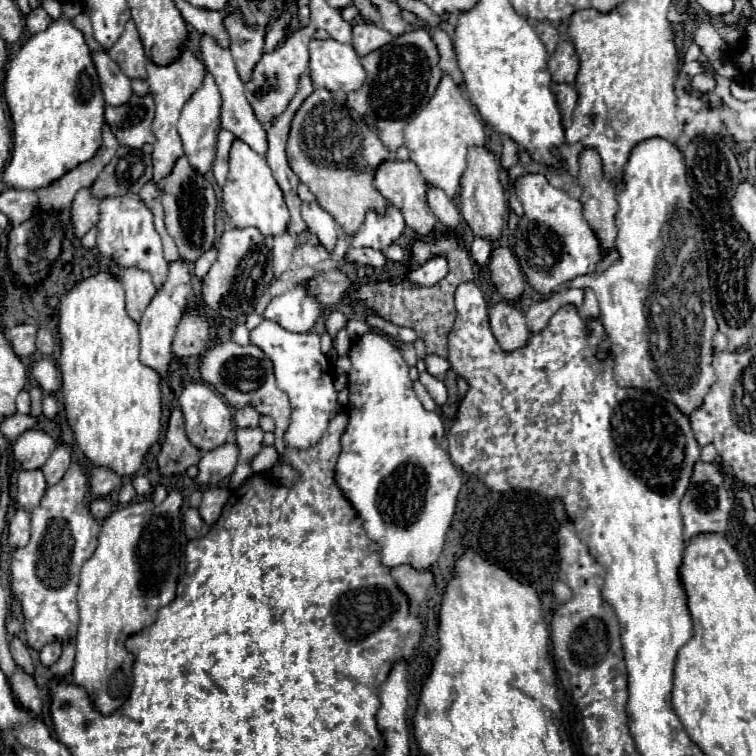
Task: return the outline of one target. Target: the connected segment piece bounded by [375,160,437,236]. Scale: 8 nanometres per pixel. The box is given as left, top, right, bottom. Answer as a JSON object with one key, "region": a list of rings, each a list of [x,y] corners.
{"region":[[[387,160],[385,164],[381,164],[381,168],[377,168],[377,176],[375,176],[375,186],[381,192],[381,196],[393,204],[397,210],[401,210],[405,224],[417,234],[417,236],[427,236],[435,224],[437,218],[431,212],[431,208],[427,206],[427,186],[425,180],[419,172],[419,168],[413,162],[397,162],[397,160]]]}

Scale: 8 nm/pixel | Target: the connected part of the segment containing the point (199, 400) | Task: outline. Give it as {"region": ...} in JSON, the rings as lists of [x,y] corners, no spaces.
{"region":[[[203,382],[187,384],[183,394],[179,396],[179,406],[181,406],[183,418],[185,418],[187,438],[199,452],[215,450],[215,448],[227,444],[229,442],[229,434],[233,438],[233,416],[231,416],[231,410],[229,410],[227,402],[211,386],[203,384]]]}

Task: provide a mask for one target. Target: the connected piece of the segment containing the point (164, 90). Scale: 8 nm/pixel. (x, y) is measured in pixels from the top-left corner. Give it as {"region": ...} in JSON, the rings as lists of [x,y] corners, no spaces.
{"region":[[[183,50],[179,60],[169,64],[169,66],[157,66],[153,62],[147,62],[147,84],[149,84],[149,92],[155,100],[155,118],[153,118],[153,124],[151,124],[151,130],[155,134],[155,144],[153,144],[153,182],[155,186],[171,174],[177,158],[183,156],[181,152],[181,140],[177,136],[177,120],[179,120],[179,114],[181,114],[181,108],[185,106],[185,102],[197,92],[197,88],[201,86],[203,82],[203,76],[205,76],[205,66],[189,52],[189,50]]]}

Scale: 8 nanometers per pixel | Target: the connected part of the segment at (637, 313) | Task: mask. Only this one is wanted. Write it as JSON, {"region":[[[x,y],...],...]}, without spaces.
{"region":[[[643,140],[629,156],[629,162],[623,170],[623,186],[619,188],[619,210],[615,216],[615,224],[619,228],[615,242],[619,258],[601,274],[579,276],[571,280],[571,286],[589,286],[597,294],[601,306],[601,324],[609,338],[609,350],[615,358],[615,382],[621,388],[641,388],[651,392],[675,404],[685,416],[689,416],[703,404],[705,394],[715,382],[715,372],[711,366],[711,342],[717,332],[717,322],[711,310],[709,280],[705,280],[701,214],[689,196],[683,154],[667,140]]]}

